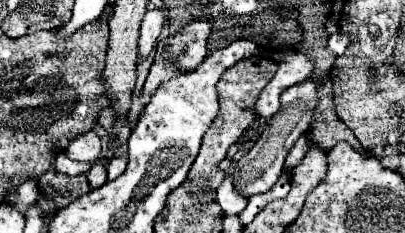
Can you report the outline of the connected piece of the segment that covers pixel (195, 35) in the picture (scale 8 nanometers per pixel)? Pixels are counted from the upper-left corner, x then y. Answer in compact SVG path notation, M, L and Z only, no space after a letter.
M194 20L178 34L160 40L156 46L156 58L150 68L150 74L144 84L144 94L152 96L158 84L166 82L170 76L178 72L194 70L206 58L206 44L212 34L212 22Z

